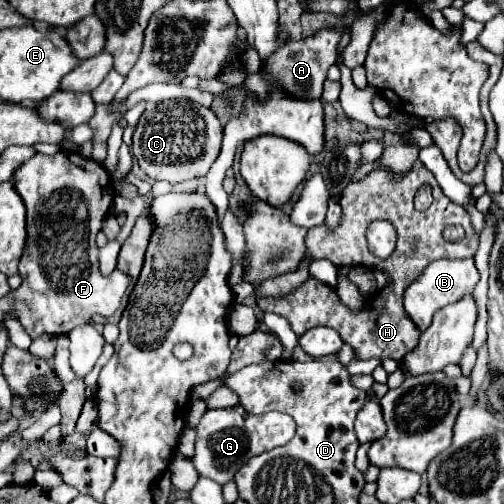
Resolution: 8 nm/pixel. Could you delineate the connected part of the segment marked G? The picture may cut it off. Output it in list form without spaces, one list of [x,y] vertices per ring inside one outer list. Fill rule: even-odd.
[[[234,405],[228,409],[206,411],[196,431],[196,455],[192,457],[192,463],[196,465],[200,477],[208,477],[224,485],[250,457],[288,443],[296,431],[296,425],[286,413],[274,411],[266,415],[250,415],[242,405]]]

